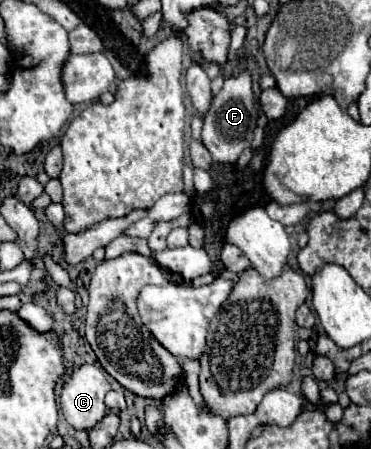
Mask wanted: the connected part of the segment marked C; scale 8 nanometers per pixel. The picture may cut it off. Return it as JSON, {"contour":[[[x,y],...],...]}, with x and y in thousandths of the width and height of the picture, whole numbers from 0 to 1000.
{"contour":[[[259,813],[205,817],[167,866],[167,920],[199,955],[248,955],[280,924],[280,880],[296,871],[296,853],[280,826]]]}

